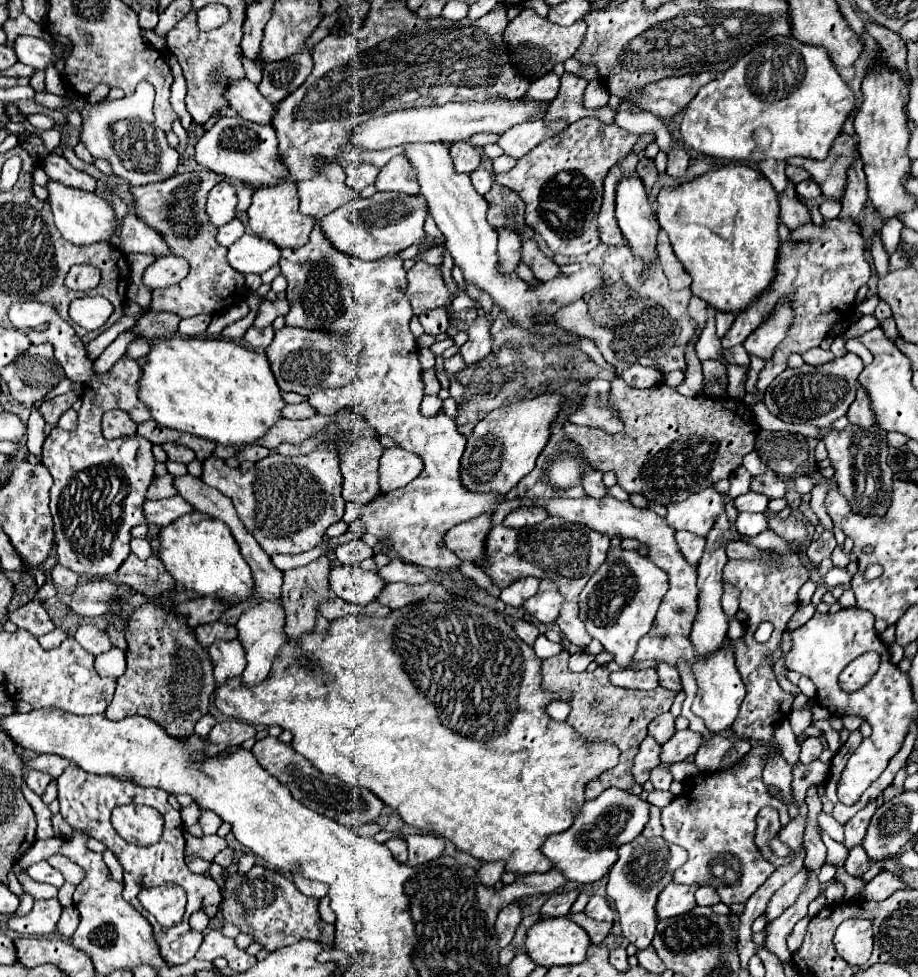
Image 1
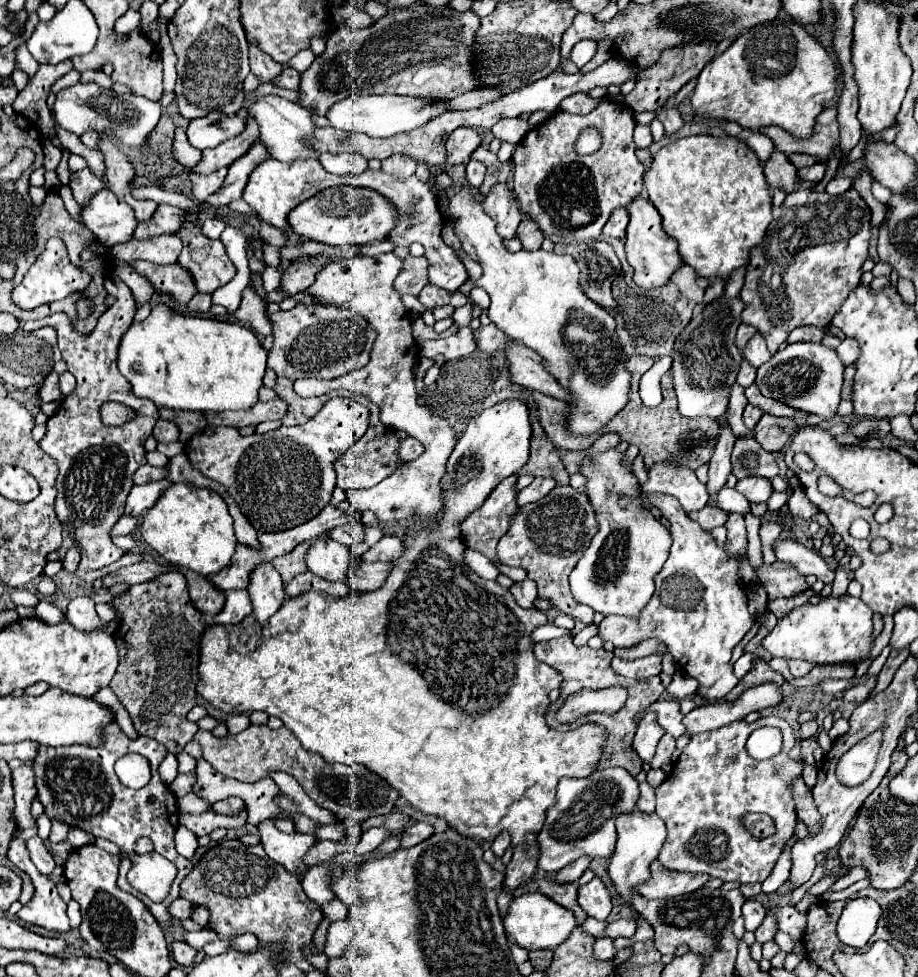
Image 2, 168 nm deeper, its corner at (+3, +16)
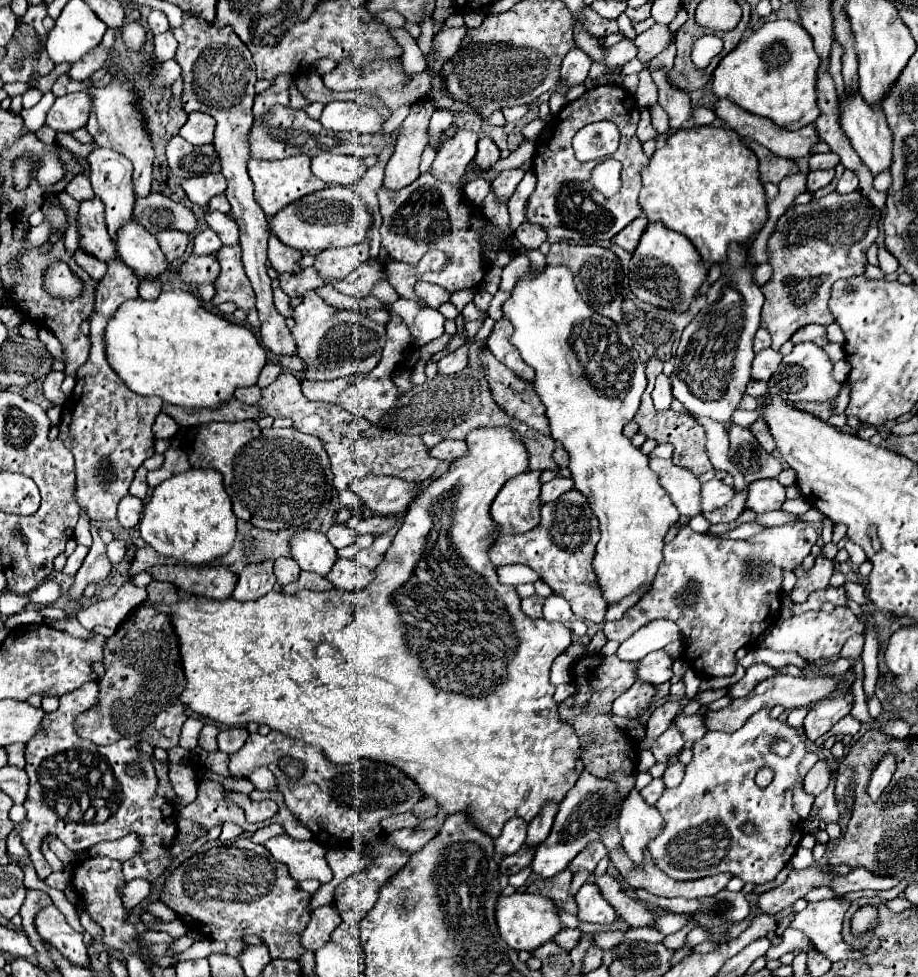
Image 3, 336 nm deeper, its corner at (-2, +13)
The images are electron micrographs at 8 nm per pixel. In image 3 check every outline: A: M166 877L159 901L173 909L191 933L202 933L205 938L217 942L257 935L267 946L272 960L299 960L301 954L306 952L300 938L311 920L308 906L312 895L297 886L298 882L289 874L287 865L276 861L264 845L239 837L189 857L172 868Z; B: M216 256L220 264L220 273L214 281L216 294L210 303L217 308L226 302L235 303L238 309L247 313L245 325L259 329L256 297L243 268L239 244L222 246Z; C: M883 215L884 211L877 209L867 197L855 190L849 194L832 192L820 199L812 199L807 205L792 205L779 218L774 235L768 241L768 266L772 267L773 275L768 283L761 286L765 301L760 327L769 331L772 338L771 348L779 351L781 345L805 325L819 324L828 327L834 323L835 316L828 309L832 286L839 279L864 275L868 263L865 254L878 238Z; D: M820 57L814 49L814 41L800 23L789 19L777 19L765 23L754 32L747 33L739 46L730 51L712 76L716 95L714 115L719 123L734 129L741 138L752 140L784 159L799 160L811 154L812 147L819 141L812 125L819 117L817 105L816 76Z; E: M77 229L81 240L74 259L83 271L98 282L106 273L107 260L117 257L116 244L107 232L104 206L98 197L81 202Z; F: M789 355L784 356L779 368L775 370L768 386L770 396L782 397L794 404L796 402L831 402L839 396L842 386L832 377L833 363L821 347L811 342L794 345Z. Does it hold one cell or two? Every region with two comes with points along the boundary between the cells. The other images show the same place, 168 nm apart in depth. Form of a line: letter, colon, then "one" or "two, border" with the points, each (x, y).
A: one
B: one
C: one
D: two, border (716, 98), (725, 96), (747, 111), (770, 118), (789, 130), (811, 124)
E: two, border (78, 250), (81, 249), (105, 262)
F: one

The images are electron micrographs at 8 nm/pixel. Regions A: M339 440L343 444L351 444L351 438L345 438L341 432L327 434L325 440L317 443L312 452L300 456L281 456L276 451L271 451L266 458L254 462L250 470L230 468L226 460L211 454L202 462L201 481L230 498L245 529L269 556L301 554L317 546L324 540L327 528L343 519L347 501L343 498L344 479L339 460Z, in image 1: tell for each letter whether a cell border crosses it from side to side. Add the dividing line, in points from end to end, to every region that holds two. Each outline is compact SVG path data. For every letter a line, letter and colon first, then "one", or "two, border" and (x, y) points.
A: one

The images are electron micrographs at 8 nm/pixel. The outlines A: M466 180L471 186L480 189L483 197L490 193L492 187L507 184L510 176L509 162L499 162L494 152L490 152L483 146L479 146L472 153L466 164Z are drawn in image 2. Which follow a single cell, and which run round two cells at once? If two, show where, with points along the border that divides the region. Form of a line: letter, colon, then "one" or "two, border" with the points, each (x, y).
A: two, border (471, 158), (480, 160), (486, 166), (486, 173), (479, 188)

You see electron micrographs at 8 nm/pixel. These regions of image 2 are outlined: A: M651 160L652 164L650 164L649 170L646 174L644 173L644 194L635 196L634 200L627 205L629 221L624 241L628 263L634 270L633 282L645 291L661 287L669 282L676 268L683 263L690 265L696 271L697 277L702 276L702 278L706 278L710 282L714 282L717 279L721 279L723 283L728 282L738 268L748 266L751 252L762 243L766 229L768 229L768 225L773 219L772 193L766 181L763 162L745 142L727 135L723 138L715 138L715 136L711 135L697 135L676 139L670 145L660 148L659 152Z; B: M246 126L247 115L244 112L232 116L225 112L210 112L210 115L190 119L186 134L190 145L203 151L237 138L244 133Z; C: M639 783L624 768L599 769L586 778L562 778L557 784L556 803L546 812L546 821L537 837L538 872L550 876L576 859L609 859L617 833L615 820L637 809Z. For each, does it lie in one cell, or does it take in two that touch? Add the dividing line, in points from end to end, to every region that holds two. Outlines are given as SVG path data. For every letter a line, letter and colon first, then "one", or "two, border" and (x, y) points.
A: two, border (643, 194), (657, 211), (663, 230), (677, 244), (677, 251), (683, 262)
B: one
C: one

